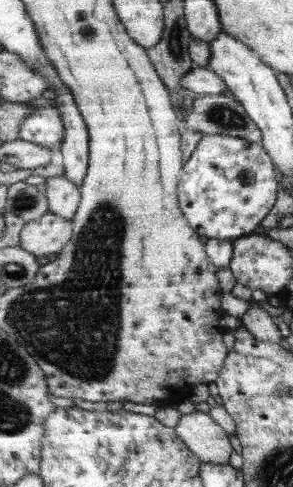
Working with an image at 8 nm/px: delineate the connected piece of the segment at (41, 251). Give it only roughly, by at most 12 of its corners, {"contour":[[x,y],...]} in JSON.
{"contour":[[50,210],[31,220],[21,247],[56,257],[72,239],[72,220]]}

